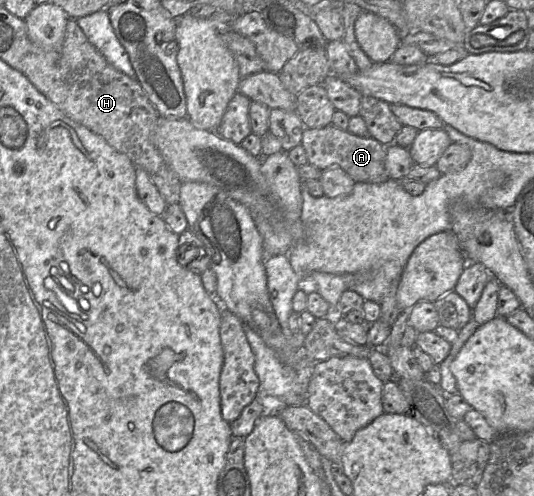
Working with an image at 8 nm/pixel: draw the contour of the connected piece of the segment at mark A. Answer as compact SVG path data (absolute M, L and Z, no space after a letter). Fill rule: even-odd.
M332 125L324 128L305 128L301 146L306 152L308 163L321 171L341 168L355 183L382 183L390 179L385 168L388 145L378 142L371 136L359 137Z

